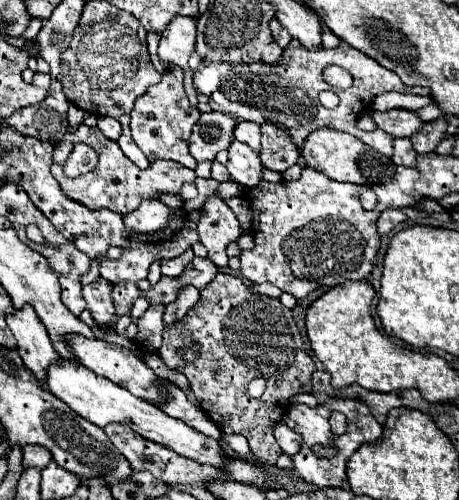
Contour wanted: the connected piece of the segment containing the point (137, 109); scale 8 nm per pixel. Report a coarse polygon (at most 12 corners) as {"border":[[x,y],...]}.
{"border":[[157,55],[161,83],[137,97],[131,135],[153,163],[171,159],[195,169],[187,149],[199,119],[183,89],[183,69]]}

